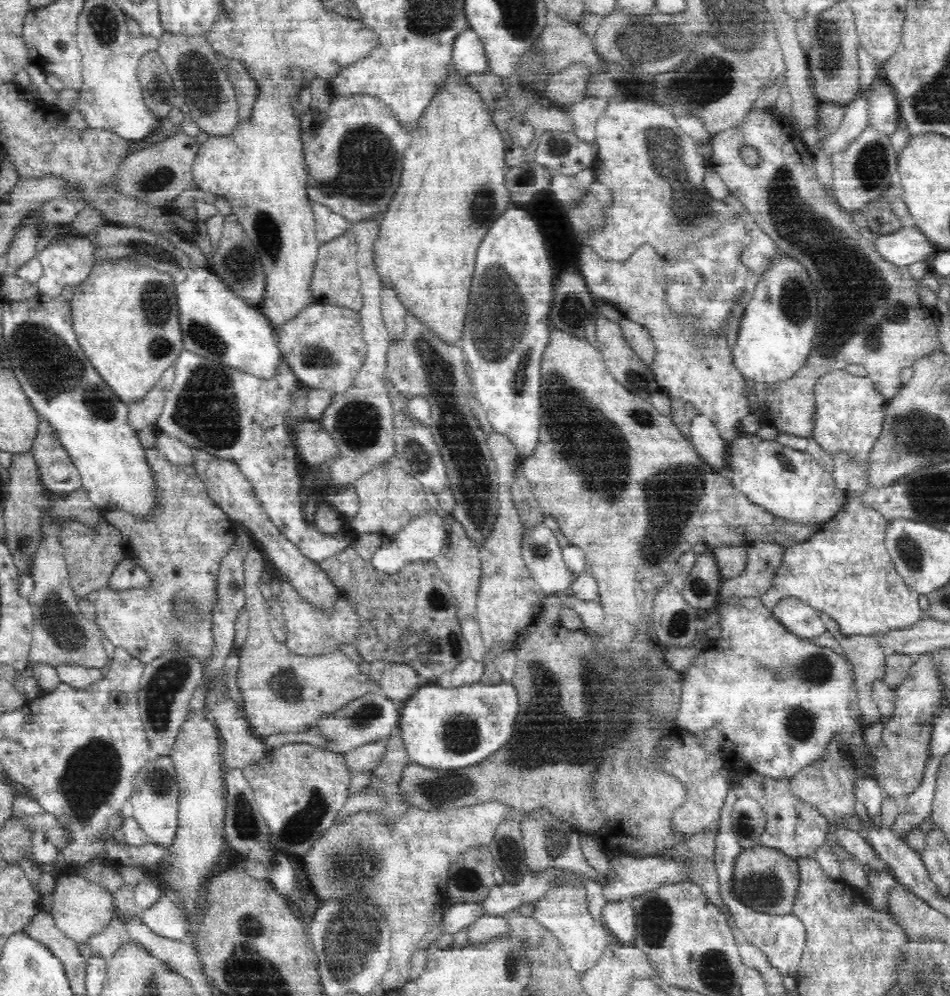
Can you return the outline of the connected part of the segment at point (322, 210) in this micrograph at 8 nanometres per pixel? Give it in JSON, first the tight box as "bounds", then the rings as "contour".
{"bounds":[309,200,349,244],"contour":[[[310,200],[309,209],[315,223],[315,237],[318,244],[326,244],[342,235],[349,224],[343,214],[332,210],[332,207],[318,201]]]}

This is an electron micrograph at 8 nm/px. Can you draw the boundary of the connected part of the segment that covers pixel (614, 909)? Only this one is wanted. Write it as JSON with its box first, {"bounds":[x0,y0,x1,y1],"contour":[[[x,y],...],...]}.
{"bounds":[602,899,637,946],"contour":[[[630,899],[607,901],[602,912],[614,940],[622,945],[634,946],[637,941],[636,909]]]}

